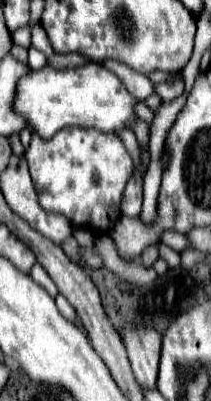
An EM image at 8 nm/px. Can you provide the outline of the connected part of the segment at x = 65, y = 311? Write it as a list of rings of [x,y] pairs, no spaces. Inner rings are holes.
[[[58,295],[58,297],[56,297],[56,303],[58,303],[60,313],[62,313],[68,321],[76,321],[76,311],[72,309],[72,305],[66,301],[66,297],[64,297],[64,295]]]

